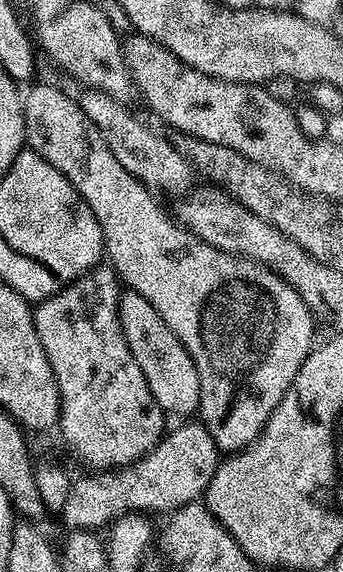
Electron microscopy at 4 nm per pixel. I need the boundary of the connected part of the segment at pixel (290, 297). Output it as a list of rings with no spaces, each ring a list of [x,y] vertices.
[[[36,86],[29,94],[23,95],[22,101],[24,103],[24,136],[27,145],[38,156],[42,156],[42,160],[54,164],[54,168],[58,168],[58,172],[62,172],[62,176],[66,176],[66,180],[70,180],[70,184],[74,184],[74,188],[82,196],[82,200],[86,200],[90,212],[94,212],[94,216],[102,228],[107,261],[112,269],[120,275],[121,283],[125,287],[137,290],[139,294],[146,296],[146,300],[150,300],[150,304],[154,304],[158,316],[162,316],[162,320],[166,320],[166,324],[170,324],[170,332],[174,332],[174,336],[178,336],[178,340],[182,340],[186,352],[194,360],[194,368],[198,368],[198,380],[200,381],[199,421],[204,423],[204,427],[210,432],[210,436],[214,436],[214,444],[225,455],[231,456],[245,450],[263,432],[265,424],[274,412],[274,408],[278,408],[282,396],[286,396],[286,392],[292,386],[294,376],[298,376],[302,364],[314,349],[312,337],[316,334],[318,322],[312,313],[312,309],[304,303],[302,296],[298,296],[298,292],[294,292],[290,283],[282,280],[270,267],[249,258],[214,248],[210,244],[206,244],[206,240],[194,236],[194,232],[186,229],[173,215],[172,219],[156,203],[157,195],[130,172],[126,172],[126,168],[122,168],[122,164],[118,164],[118,160],[114,156],[114,152],[110,152],[102,132],[98,132],[98,128],[92,123],[90,116],[86,116],[86,112],[82,112],[80,103],[75,97],[71,98],[70,95],[63,94],[56,86]]]

